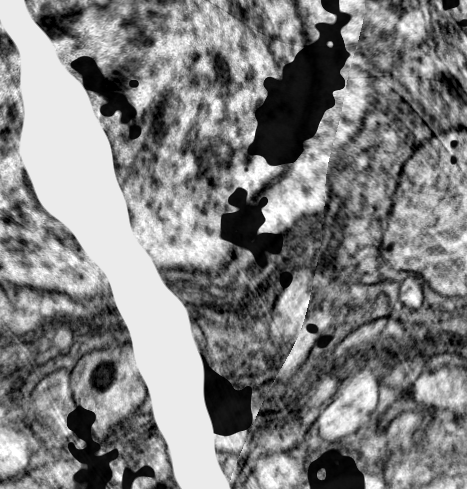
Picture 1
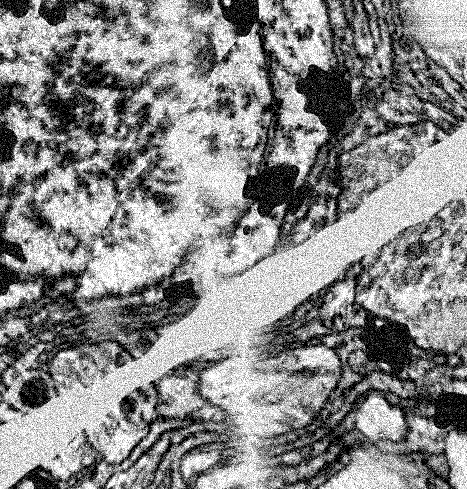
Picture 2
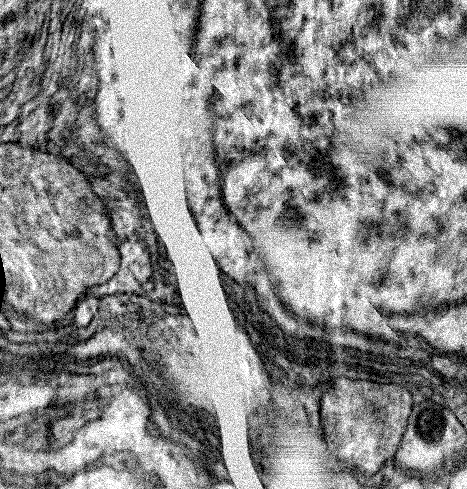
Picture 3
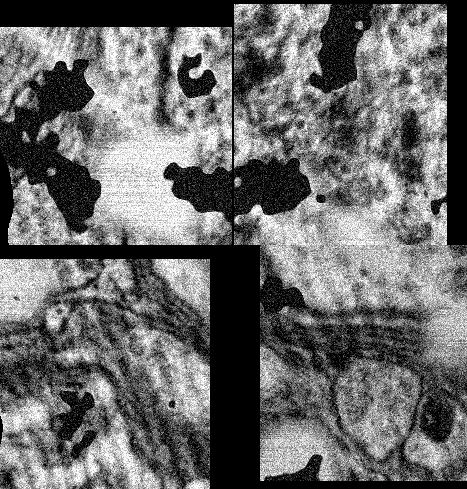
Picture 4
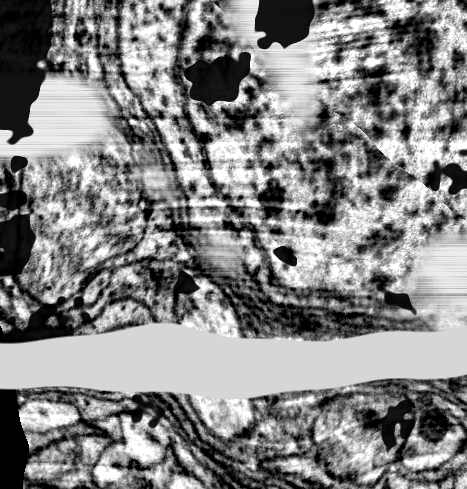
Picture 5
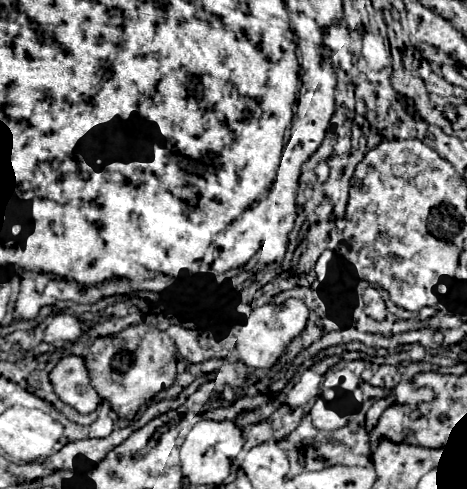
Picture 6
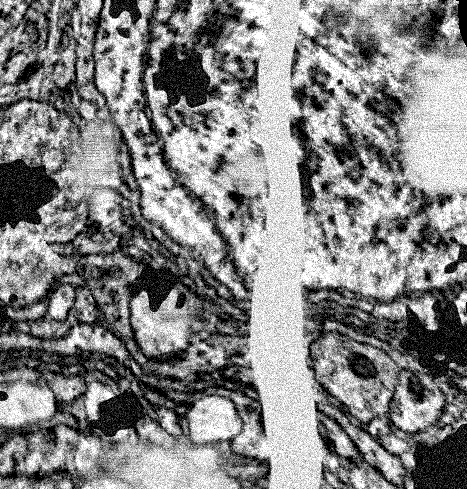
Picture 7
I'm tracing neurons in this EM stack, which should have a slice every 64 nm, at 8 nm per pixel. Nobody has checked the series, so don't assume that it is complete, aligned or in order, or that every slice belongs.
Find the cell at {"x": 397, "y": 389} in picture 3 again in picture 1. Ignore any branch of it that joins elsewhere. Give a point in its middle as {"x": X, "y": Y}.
{"x": 105, "y": 386}

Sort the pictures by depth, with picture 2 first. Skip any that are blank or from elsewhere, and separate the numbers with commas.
2, 4, 3, 5, 7, 1, 6

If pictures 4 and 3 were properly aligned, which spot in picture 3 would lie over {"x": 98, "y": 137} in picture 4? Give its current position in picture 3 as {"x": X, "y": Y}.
{"x": 62, "y": 121}

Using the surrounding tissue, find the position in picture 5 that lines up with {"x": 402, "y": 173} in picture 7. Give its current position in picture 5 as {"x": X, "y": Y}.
{"x": 391, "y": 140}

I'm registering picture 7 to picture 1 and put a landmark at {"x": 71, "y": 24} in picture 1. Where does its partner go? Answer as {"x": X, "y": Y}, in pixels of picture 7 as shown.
{"x": 417, "y": 39}

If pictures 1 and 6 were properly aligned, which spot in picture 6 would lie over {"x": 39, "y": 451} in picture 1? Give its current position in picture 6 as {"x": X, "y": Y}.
{"x": 60, "y": 437}

